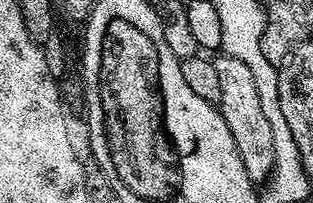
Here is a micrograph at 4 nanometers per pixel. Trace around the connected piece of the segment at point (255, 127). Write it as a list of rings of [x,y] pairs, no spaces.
[[[219,55],[214,58],[214,63],[221,82],[219,114],[225,119],[225,127],[229,127],[229,135],[233,135],[233,143],[237,143],[237,155],[241,155],[241,163],[245,163],[245,175],[249,175],[253,182],[262,183],[274,174],[275,148],[273,130],[269,127],[269,119],[265,119],[261,99],[257,96],[257,83],[253,83],[253,74],[241,59]]]

